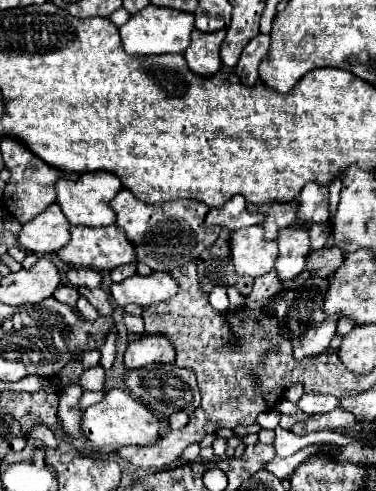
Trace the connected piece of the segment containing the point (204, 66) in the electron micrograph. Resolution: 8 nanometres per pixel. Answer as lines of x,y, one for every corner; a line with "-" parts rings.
193,30
191,34
191,44
183,52
183,58
189,66
191,72
199,76
211,76
217,70
221,70
219,62
219,46
225,38
225,32
215,32
215,34
203,34
199,30

